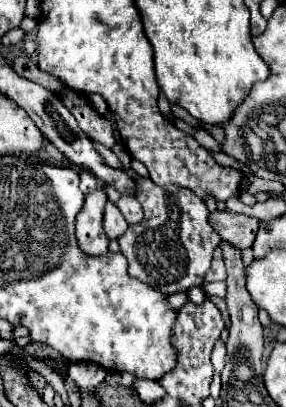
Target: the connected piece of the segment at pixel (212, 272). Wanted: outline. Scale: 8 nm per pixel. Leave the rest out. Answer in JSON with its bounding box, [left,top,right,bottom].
[204,248,226,284]

